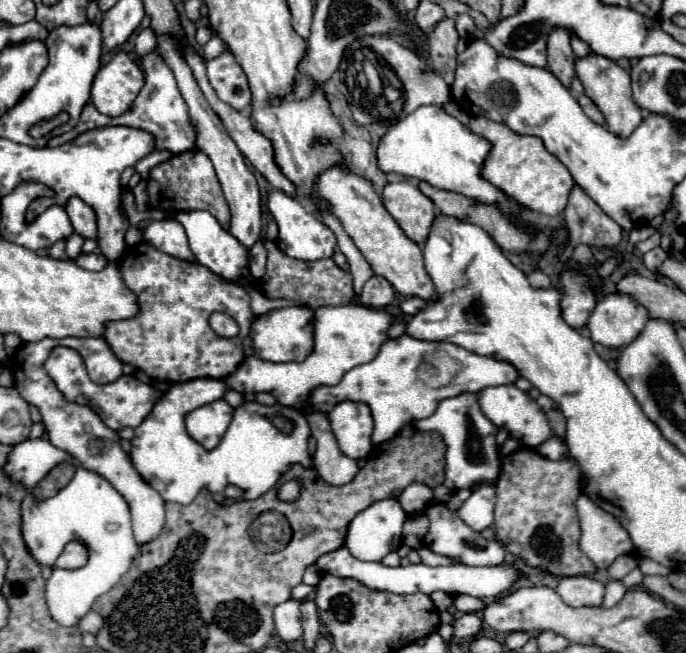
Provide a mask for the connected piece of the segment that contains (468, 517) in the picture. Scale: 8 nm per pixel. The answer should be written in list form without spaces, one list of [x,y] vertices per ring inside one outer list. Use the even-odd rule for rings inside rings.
[[[481,486],[477,488],[457,510],[459,518],[471,526],[471,530],[481,532],[493,524],[493,510],[495,510],[495,488]]]

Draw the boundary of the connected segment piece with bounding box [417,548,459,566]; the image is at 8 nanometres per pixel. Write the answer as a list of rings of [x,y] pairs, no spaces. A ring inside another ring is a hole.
[[[419,548],[417,550],[419,556],[421,556],[421,562],[427,564],[427,566],[447,566],[447,564],[459,564],[459,560],[455,558],[447,558],[447,556],[439,556],[435,552],[427,552],[425,548]]]

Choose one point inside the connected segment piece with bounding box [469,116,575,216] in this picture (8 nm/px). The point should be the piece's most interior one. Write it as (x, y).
(521, 166)

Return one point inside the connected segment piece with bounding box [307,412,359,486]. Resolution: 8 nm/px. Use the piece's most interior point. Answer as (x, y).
(334, 467)

